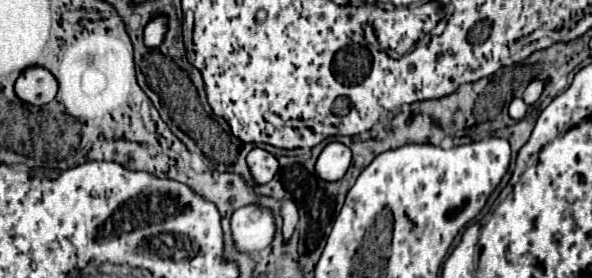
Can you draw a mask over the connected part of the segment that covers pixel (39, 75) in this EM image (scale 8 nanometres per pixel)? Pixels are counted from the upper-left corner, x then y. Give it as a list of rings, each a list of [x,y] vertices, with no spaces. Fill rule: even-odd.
[[[40,66],[24,70],[20,74],[20,78],[16,80],[18,98],[22,98],[24,102],[30,102],[34,106],[52,102],[56,90],[58,90],[58,84],[56,84],[54,76],[46,68],[40,68]]]

